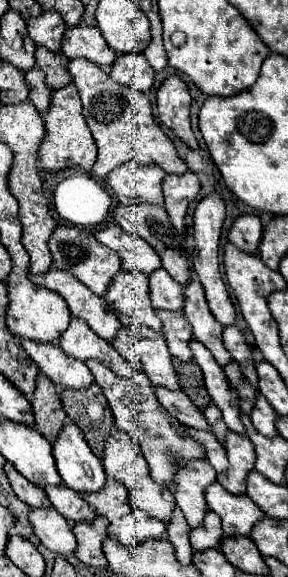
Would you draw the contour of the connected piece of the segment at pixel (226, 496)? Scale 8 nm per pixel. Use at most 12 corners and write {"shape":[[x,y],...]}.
{"shape":[[216,481],[206,487],[208,509],[224,535],[250,535],[264,515],[246,495]]}

